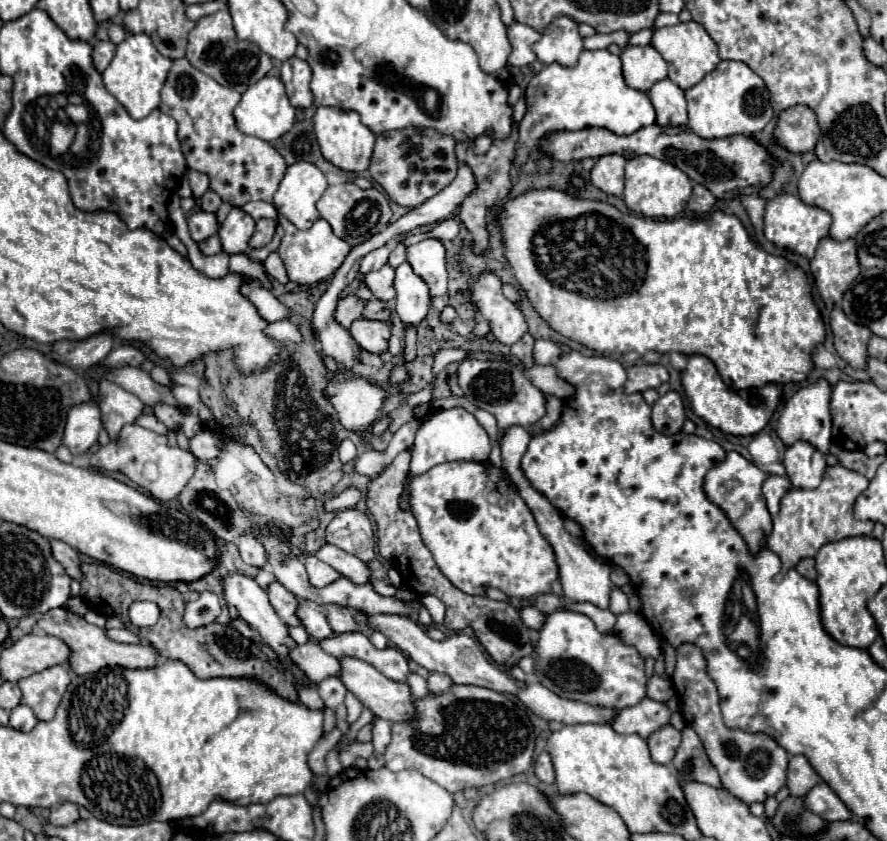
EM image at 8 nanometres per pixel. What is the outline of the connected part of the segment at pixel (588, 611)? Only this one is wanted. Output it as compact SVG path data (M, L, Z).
M570 603L568 609L574 609L574 611L580 611L580 613L588 615L602 633L612 633L614 631L616 615L610 609L600 609L592 603Z

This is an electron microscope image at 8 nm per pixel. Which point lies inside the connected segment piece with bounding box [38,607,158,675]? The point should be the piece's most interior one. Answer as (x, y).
(91, 650)

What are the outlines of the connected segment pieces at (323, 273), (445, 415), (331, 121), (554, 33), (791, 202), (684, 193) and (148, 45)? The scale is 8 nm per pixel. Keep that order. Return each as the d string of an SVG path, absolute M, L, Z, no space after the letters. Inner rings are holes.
M278 215L278 221L284 229L284 237L282 237L282 243L278 247L278 253L284 261L284 267L286 267L286 273L288 273L288 279L292 283L300 283L300 285L314 285L314 283L320 283L320 281L326 281L330 279L336 269L342 265L342 261L346 259L346 255L350 253L350 245L336 237L330 223L324 221L324 219L318 219L310 229L302 231L302 229L296 229L286 217Z
M462 407L438 409L438 411L430 413L420 423L420 429L416 431L414 445L410 447L410 453L412 453L410 475L426 473L434 465L448 463L448 461L476 461L476 463L484 463L484 461L488 461L490 449L492 449L490 437L488 437L484 427L476 421L476 417L472 413L468 413Z
M318 107L314 115L314 133L318 137L318 145L324 159L328 159L332 165L350 173L360 173L368 169L376 137L366 125L362 125L358 113L334 107Z
M570 17L554 19L542 33L542 39L534 43L534 53L544 65L560 63L574 67L582 49L584 47L578 33L578 23Z
M782 193L782 195L776 195L774 199L770 199L766 205L766 213L764 213L766 239L772 241L774 245L790 249L806 259L812 259L820 239L830 235L830 225L832 225L832 217L828 211L824 211L820 207L806 205L800 197L794 197L788 193Z
M650 155L634 157L626 163L626 187L624 187L624 203L630 211L640 213L644 217L664 217L672 219L686 209L688 197L692 193L692 181L674 165L660 161Z
M128 33L126 39L116 45L116 53L108 69L102 73L104 87L124 105L124 109L134 119L142 119L158 107L160 89L164 87L170 67L172 67L172 59L160 55L146 33Z

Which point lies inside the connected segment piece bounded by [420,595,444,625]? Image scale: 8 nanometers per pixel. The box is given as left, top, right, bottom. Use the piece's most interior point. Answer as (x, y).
(435, 606)

